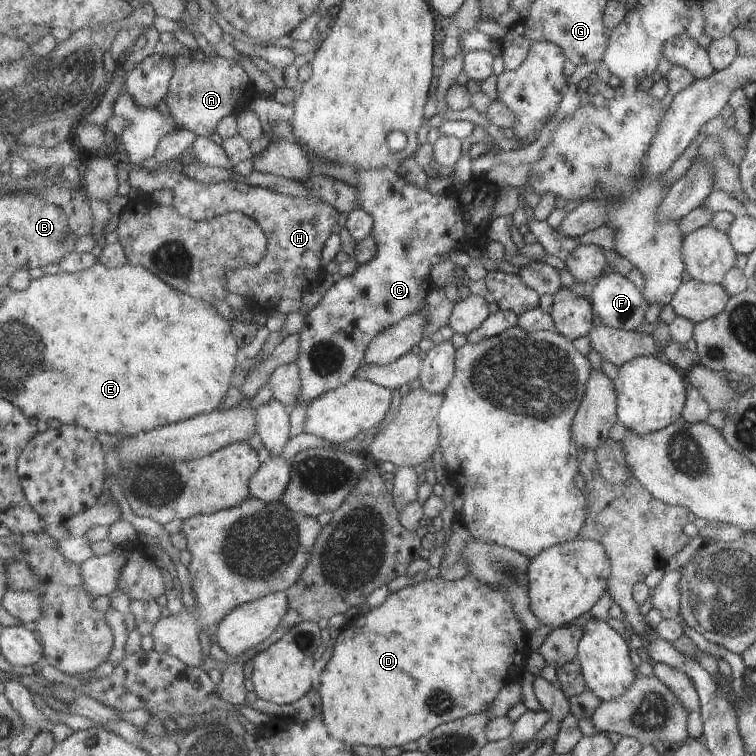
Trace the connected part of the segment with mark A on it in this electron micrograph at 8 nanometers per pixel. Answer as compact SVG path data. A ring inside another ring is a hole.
M186 51L175 56L176 74L173 78L167 104L177 124L194 131L197 135L209 137L216 132L222 120L238 116L250 108L253 100L260 96L258 84L238 61L216 56L205 61L194 60Z

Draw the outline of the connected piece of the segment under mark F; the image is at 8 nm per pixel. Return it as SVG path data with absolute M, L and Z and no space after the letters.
M614 270L600 276L588 300L604 325L625 331L639 330L649 307L641 290Z

